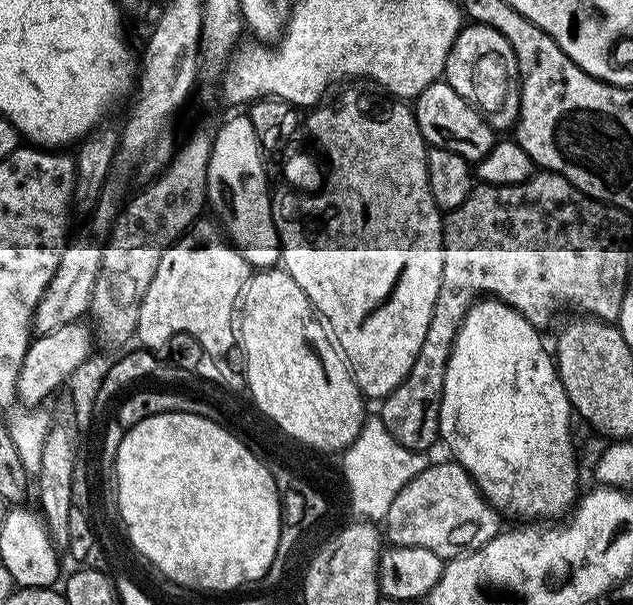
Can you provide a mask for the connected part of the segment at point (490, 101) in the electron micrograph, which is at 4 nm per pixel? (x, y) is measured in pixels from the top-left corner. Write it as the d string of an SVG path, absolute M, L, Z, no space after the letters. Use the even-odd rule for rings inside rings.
M481 24L463 25L462 31L456 36L452 44L452 52L448 52L446 61L446 73L444 81L473 104L484 115L486 123L495 132L509 131L517 123L518 109L520 108L520 92L518 91L518 65L516 64L516 52L512 52L512 44L504 40L504 36L496 28Z

